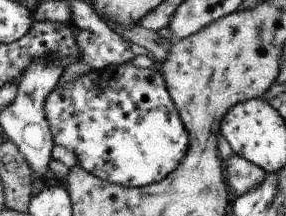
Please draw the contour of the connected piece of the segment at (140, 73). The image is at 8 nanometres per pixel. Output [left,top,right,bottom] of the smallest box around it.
[45,62,190,188]

